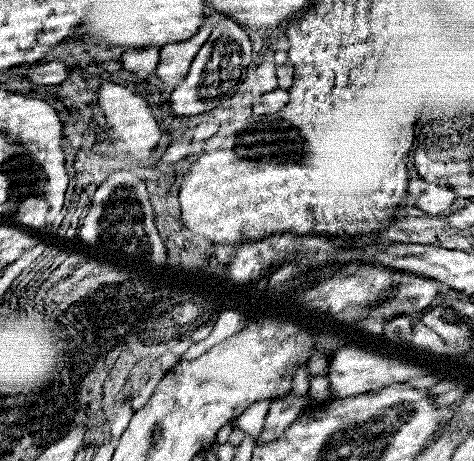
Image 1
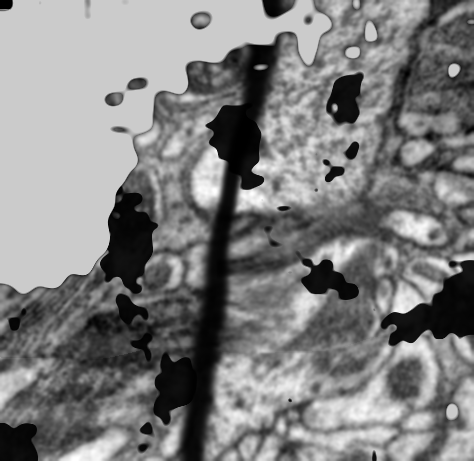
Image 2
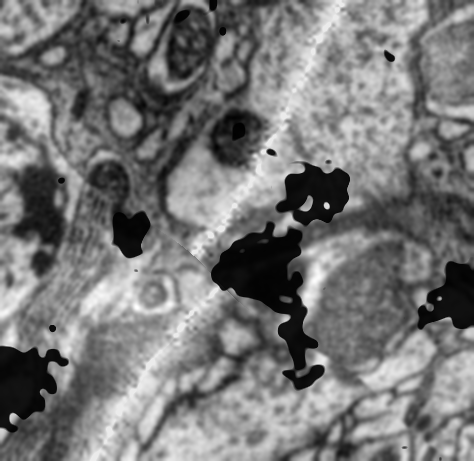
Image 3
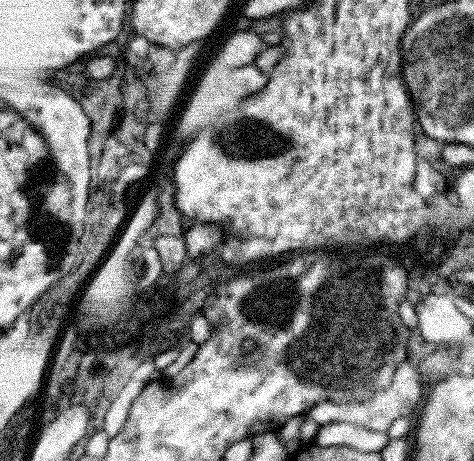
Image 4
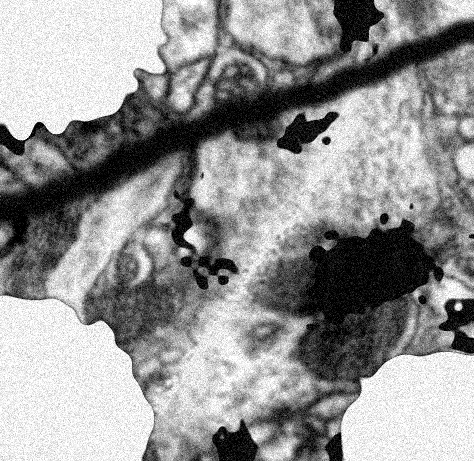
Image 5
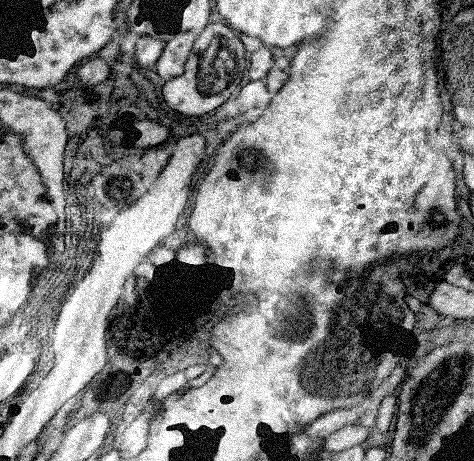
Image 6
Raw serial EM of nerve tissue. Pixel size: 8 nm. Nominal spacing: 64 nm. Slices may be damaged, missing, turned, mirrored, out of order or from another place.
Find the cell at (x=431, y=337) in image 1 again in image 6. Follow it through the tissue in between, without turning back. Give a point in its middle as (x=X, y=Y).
(x=448, y=301)

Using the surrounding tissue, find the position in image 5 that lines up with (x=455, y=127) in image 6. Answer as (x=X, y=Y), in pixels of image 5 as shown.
(x=437, y=111)

